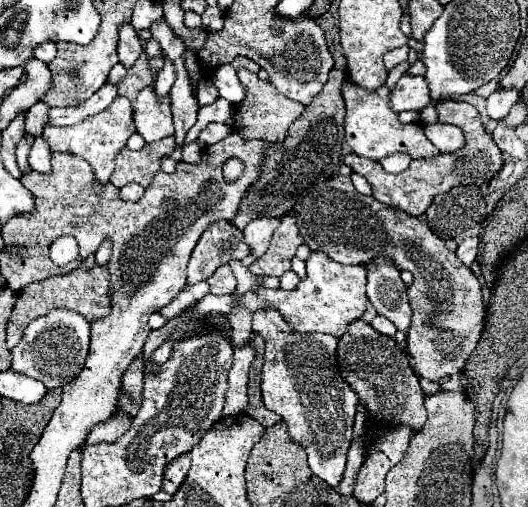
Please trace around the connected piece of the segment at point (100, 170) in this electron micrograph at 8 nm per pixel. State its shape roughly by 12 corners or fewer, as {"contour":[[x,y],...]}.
{"contour":[[114,103],[72,127],[46,127],[52,151],[84,157],[106,183],[136,127]]}

